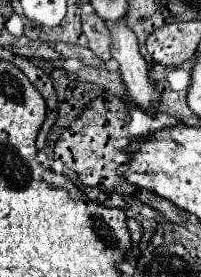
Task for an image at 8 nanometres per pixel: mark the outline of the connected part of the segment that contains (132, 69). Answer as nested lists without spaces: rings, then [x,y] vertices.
[[[124,20],[110,24],[112,36],[112,58],[118,62],[118,70],[126,84],[128,96],[136,102],[138,108],[150,108],[158,104],[158,90],[154,82],[148,78],[146,62],[138,50],[136,34],[126,26]]]

